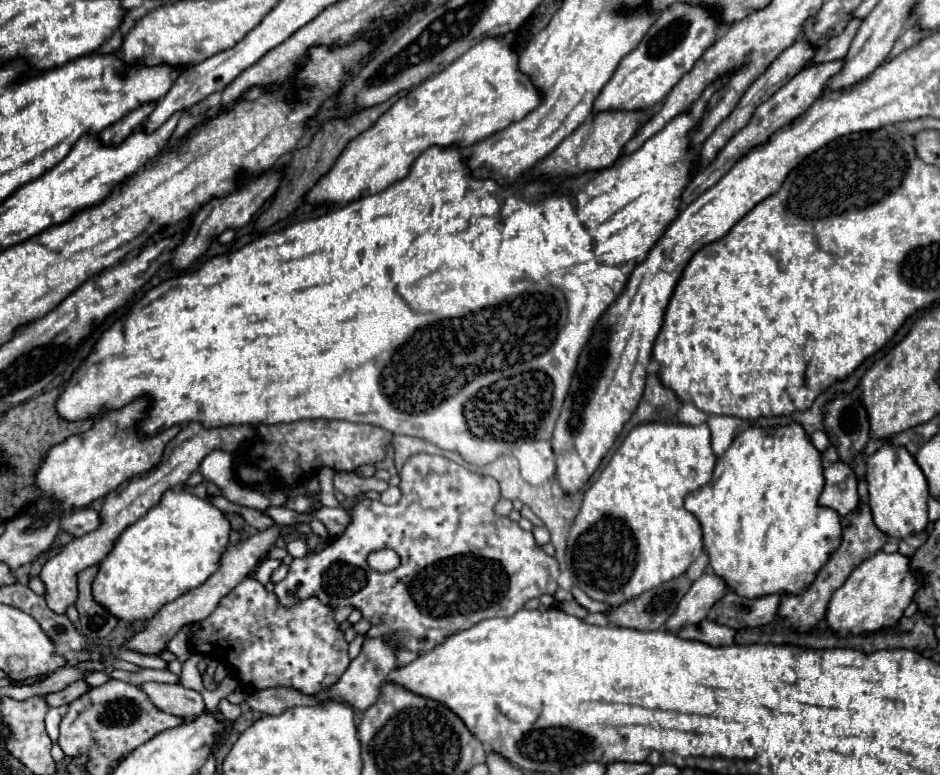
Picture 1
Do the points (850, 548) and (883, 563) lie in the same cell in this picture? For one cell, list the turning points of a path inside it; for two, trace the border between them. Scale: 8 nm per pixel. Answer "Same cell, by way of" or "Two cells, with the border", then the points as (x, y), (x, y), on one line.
Two cells, with the border (825, 619), (828, 602), (830, 602), (832, 594), (844, 585), (848, 576), (864, 560), (868, 560), (868, 558), (881, 551)

